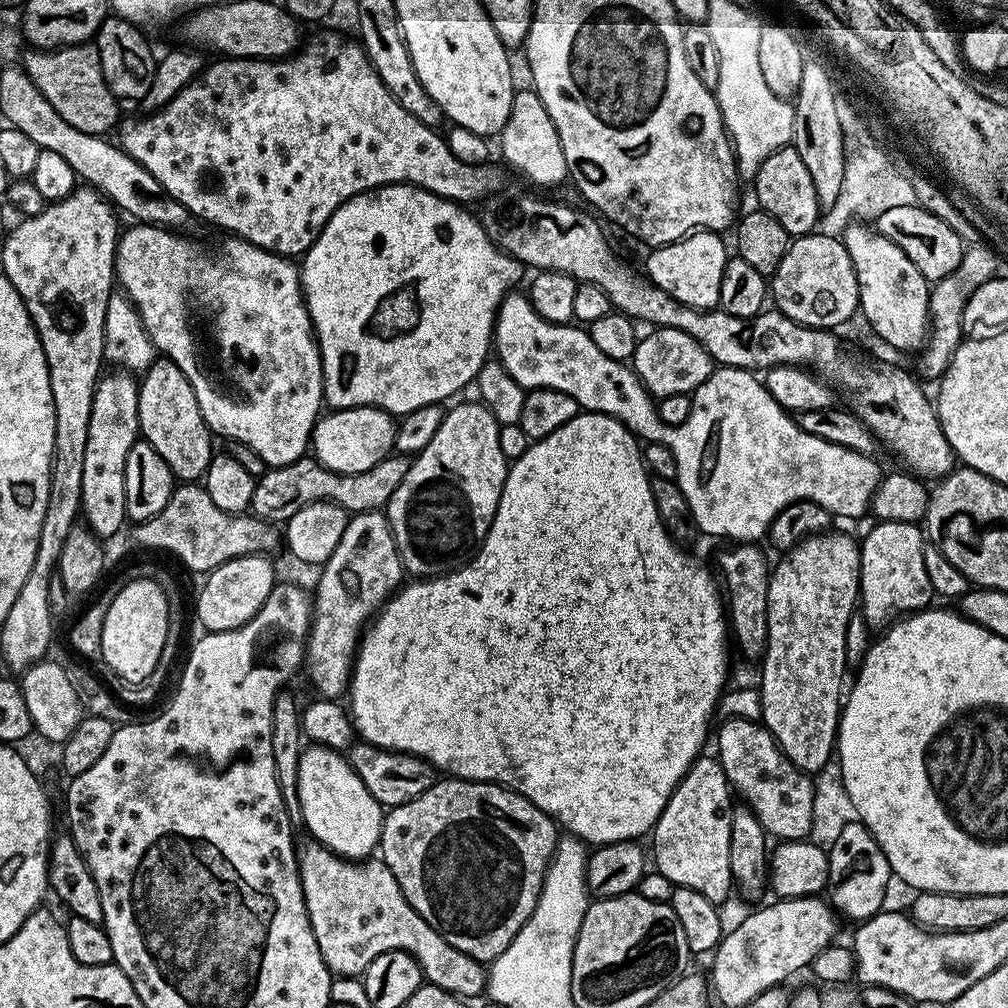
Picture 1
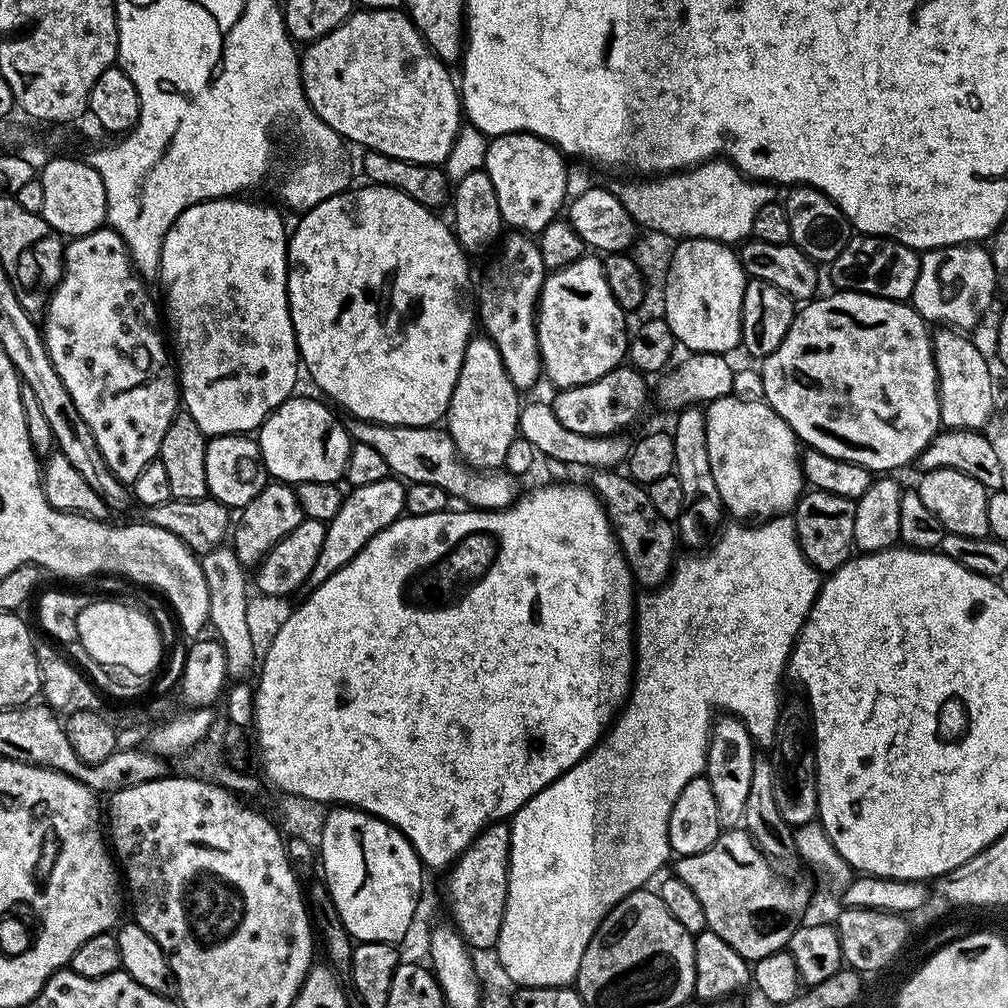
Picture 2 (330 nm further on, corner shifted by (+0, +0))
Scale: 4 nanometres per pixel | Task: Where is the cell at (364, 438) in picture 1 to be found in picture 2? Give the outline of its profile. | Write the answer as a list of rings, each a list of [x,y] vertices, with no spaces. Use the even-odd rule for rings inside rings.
[[[301,394],[293,395],[276,407],[268,419],[258,429],[260,453],[269,477],[276,482],[287,482],[295,486],[302,482],[337,482],[348,471],[348,456],[352,452],[353,439],[348,435],[348,429],[327,408],[327,403],[319,404],[316,400],[307,400]]]

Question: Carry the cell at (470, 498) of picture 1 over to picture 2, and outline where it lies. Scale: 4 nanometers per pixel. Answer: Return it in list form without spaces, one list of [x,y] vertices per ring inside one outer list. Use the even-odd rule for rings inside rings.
[[[480,334],[469,340],[464,351],[462,370],[448,403],[446,431],[452,436],[461,456],[477,470],[500,470],[506,462],[506,450],[518,435],[522,407],[521,393],[510,382],[502,354],[492,340]]]

